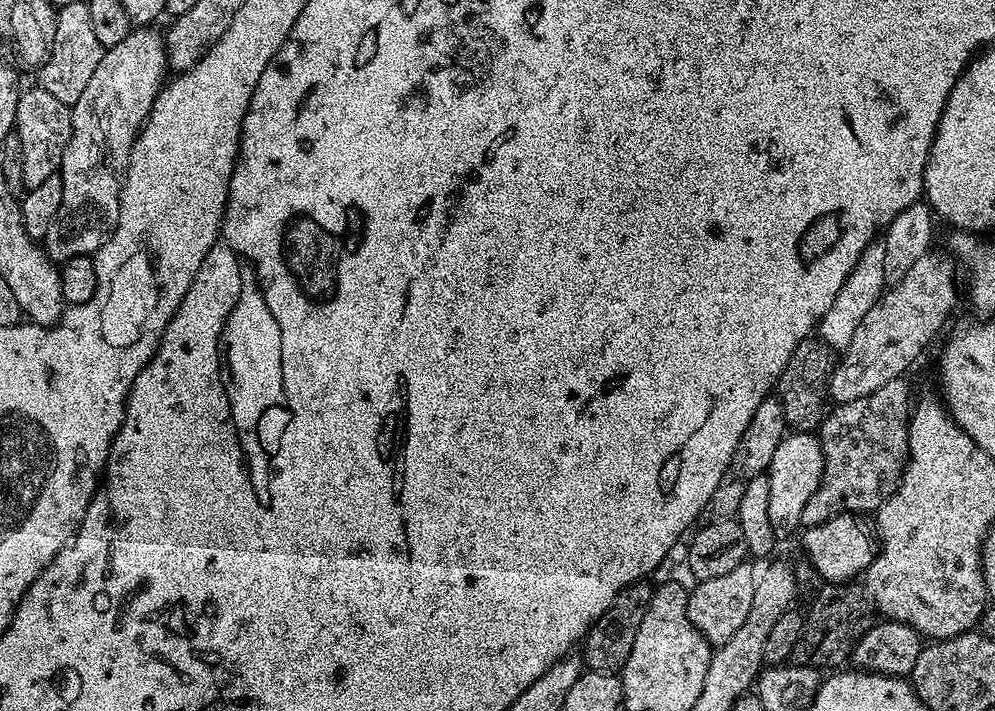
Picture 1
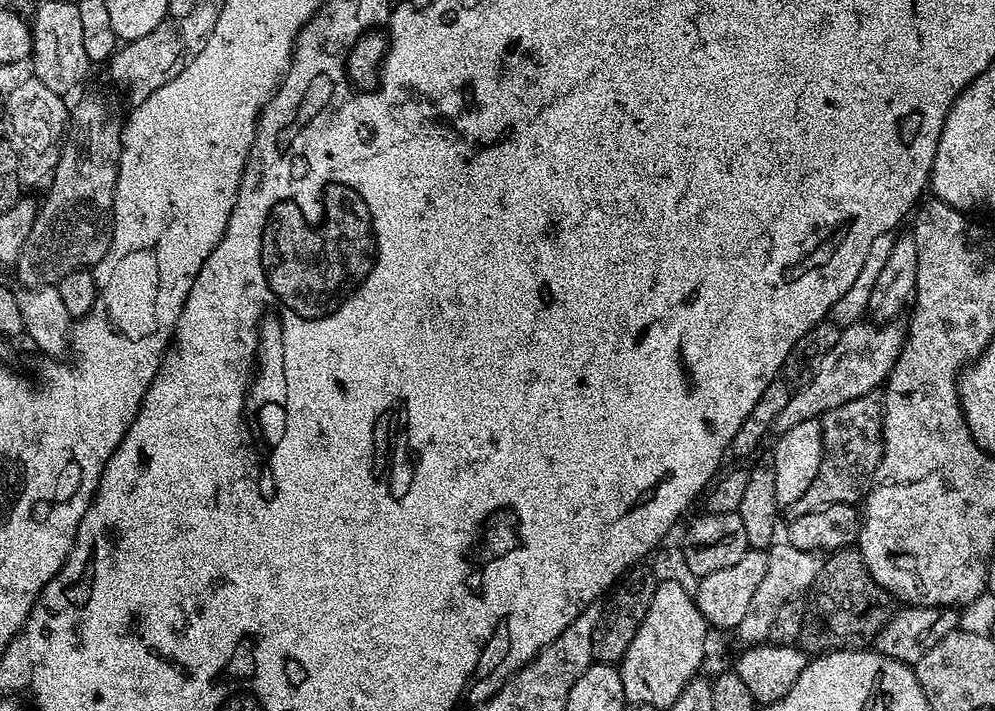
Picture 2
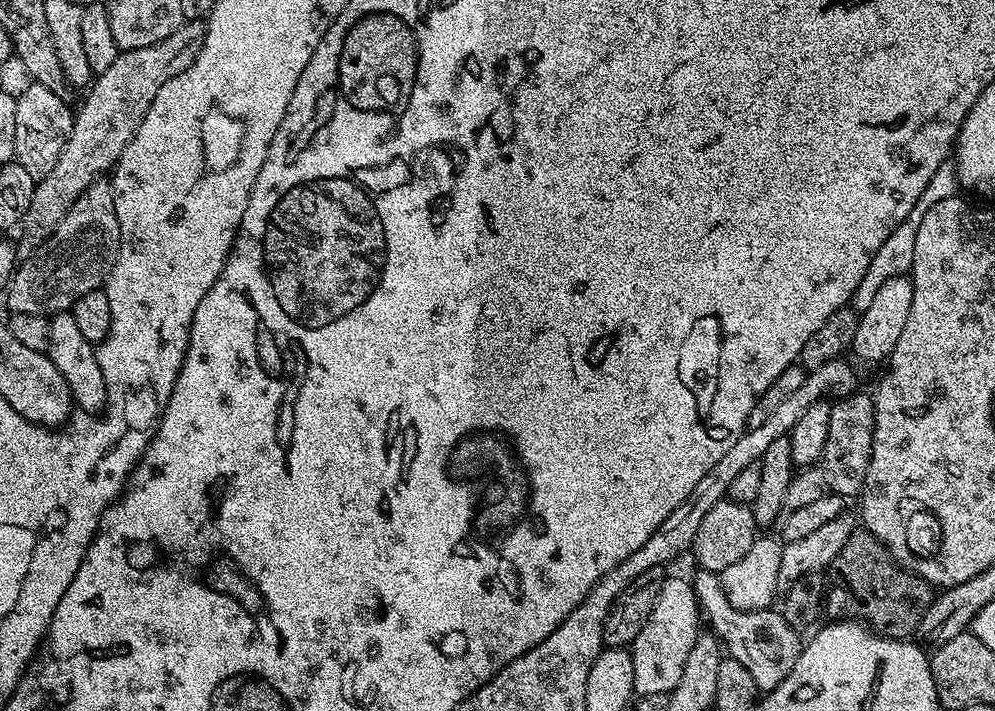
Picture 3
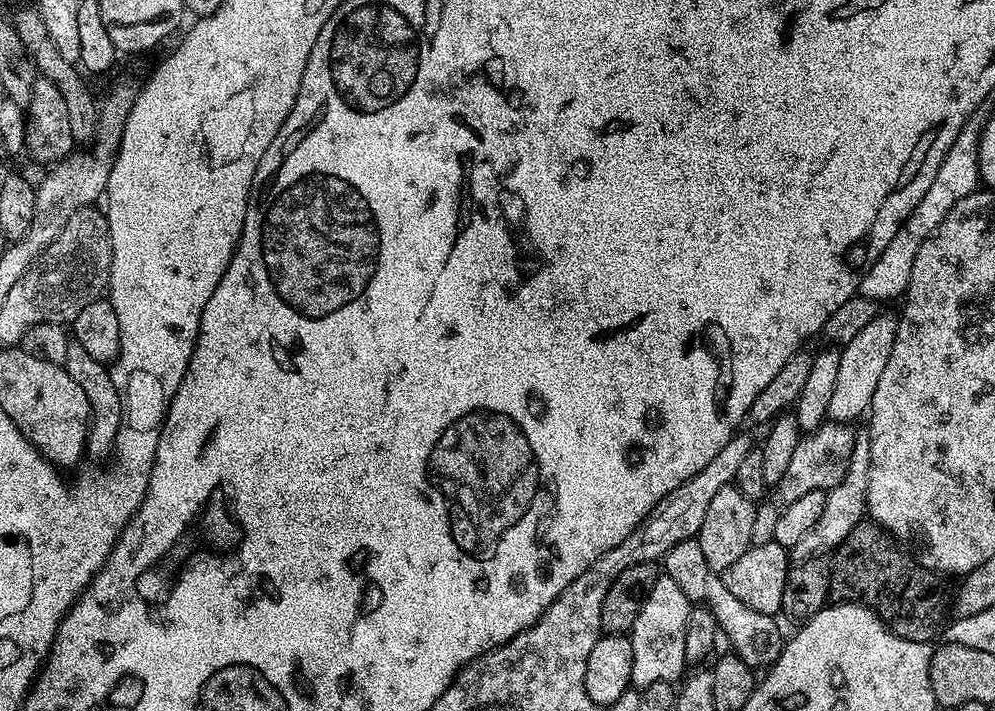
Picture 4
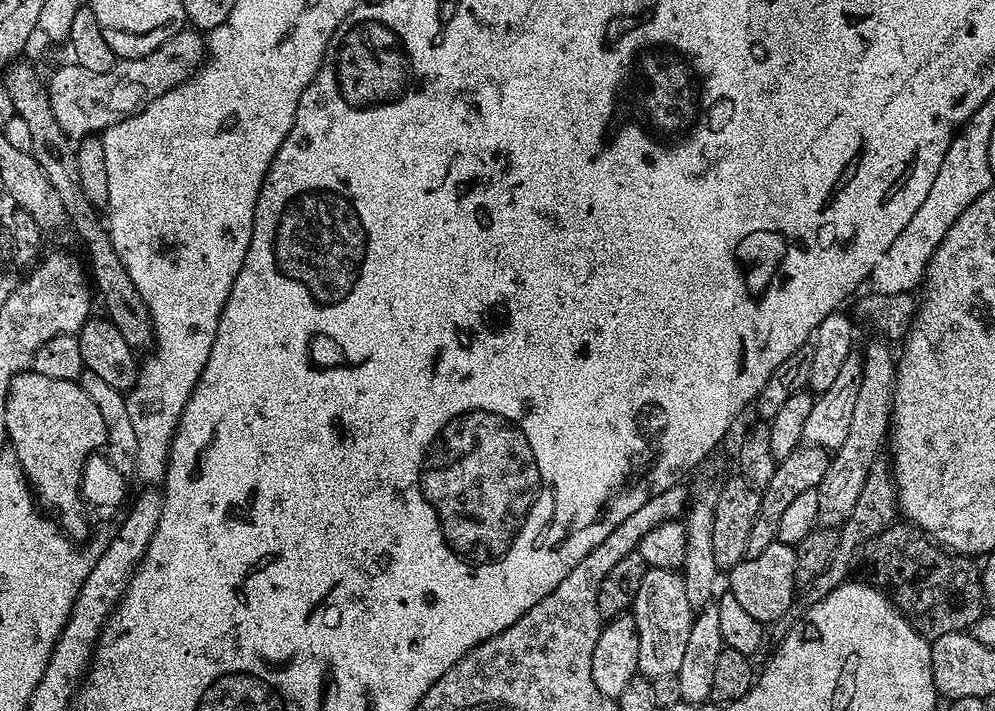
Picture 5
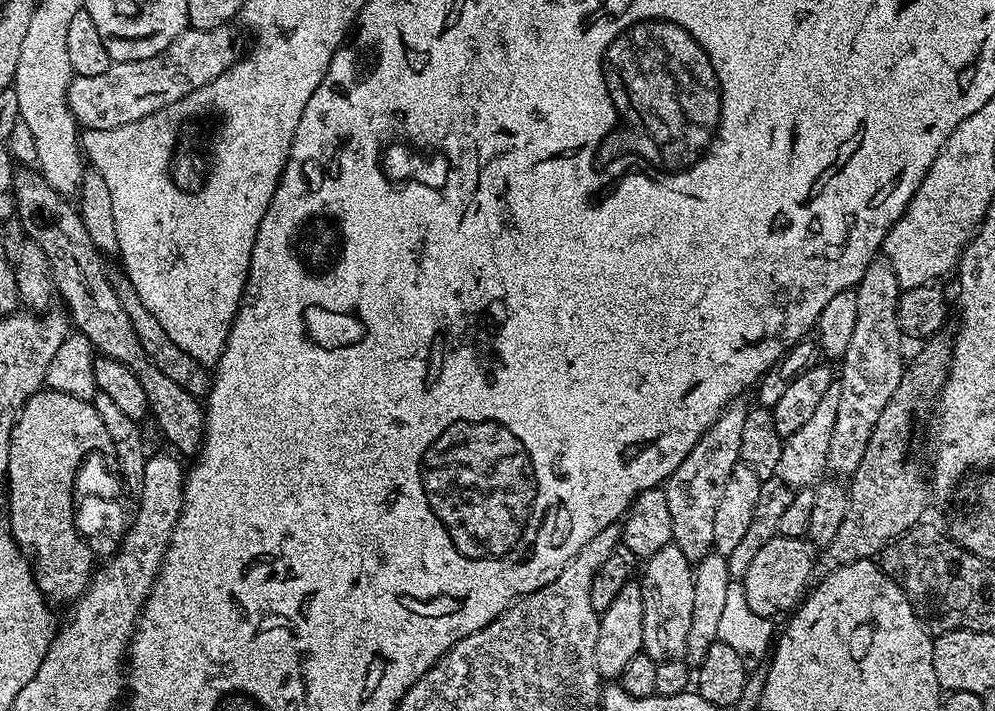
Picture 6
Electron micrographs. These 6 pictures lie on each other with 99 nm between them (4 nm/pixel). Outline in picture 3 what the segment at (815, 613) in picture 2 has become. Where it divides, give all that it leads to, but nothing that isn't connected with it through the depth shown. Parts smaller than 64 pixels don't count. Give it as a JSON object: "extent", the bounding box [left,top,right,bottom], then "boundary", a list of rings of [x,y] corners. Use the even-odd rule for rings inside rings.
{"extent":[826,530,934,640],"boundary":[[[863,530],[854,531],[846,538],[846,546],[838,550],[826,569],[826,584],[826,612],[833,621],[884,624],[883,631],[894,640],[911,637],[919,629],[922,614],[926,614],[934,599],[933,585],[904,571],[889,556],[884,544]]]}

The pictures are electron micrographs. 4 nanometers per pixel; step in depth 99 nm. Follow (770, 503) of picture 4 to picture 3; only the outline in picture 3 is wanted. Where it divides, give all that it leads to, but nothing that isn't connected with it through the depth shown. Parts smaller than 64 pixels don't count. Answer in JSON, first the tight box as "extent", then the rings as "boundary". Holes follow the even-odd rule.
{"extent":[785,390,876,513],"boundary":[[[857,390],[851,396],[837,399],[832,404],[830,434],[826,434],[822,454],[814,464],[807,465],[793,475],[790,490],[786,490],[785,513],[798,510],[823,496],[855,497],[863,489],[866,470],[870,466],[872,457],[875,417],[876,406],[873,397],[869,393],[867,396],[863,390]]]}

